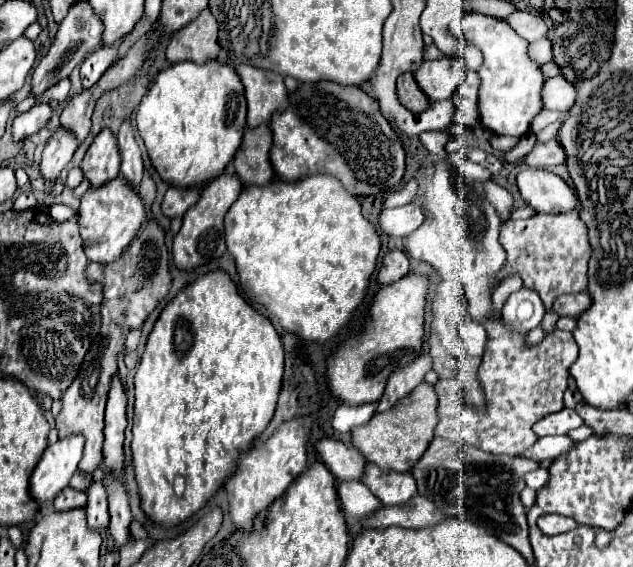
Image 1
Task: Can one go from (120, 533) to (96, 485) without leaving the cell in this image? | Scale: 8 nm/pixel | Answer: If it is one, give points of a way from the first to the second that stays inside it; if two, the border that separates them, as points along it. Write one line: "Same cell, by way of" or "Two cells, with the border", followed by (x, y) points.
Two cells, with the border (104, 481), (105, 488), (108, 490), (108, 511), (110, 514), (110, 524), (107, 531)

